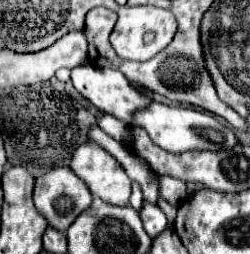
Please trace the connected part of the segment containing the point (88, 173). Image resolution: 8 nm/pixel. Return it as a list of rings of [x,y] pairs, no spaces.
[[[93,141],[81,145],[71,159],[71,169],[81,177],[89,191],[111,205],[127,205],[131,197],[131,179],[125,169],[103,147]]]

